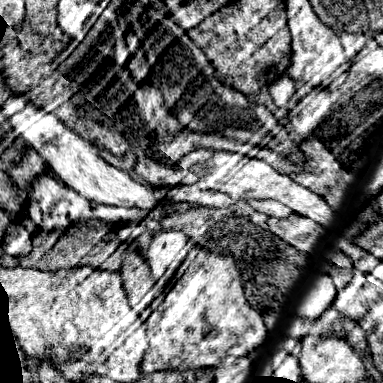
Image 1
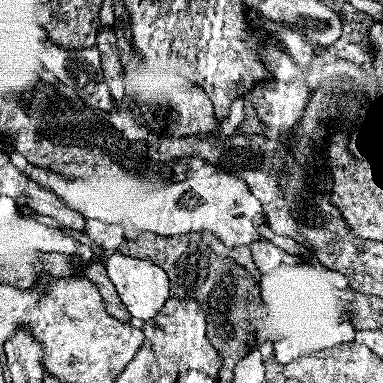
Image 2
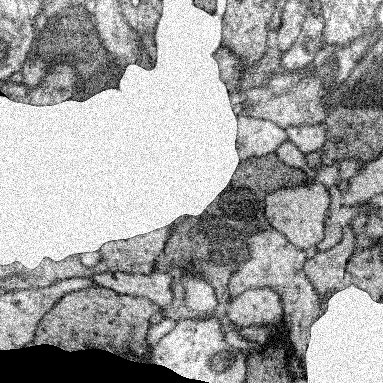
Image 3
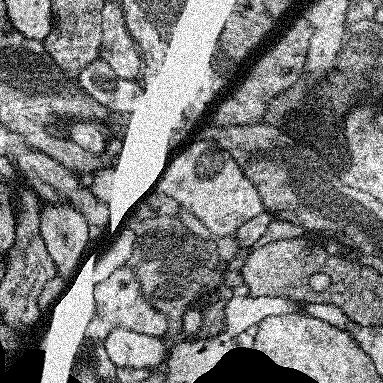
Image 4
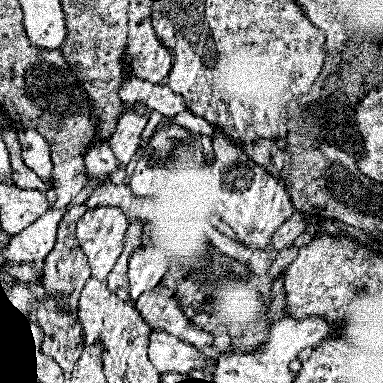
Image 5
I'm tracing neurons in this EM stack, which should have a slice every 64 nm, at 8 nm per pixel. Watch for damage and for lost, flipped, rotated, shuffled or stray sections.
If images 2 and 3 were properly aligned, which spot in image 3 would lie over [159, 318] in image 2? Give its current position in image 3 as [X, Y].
[287, 244]

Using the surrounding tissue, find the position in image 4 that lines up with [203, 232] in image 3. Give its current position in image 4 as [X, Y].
[200, 266]

